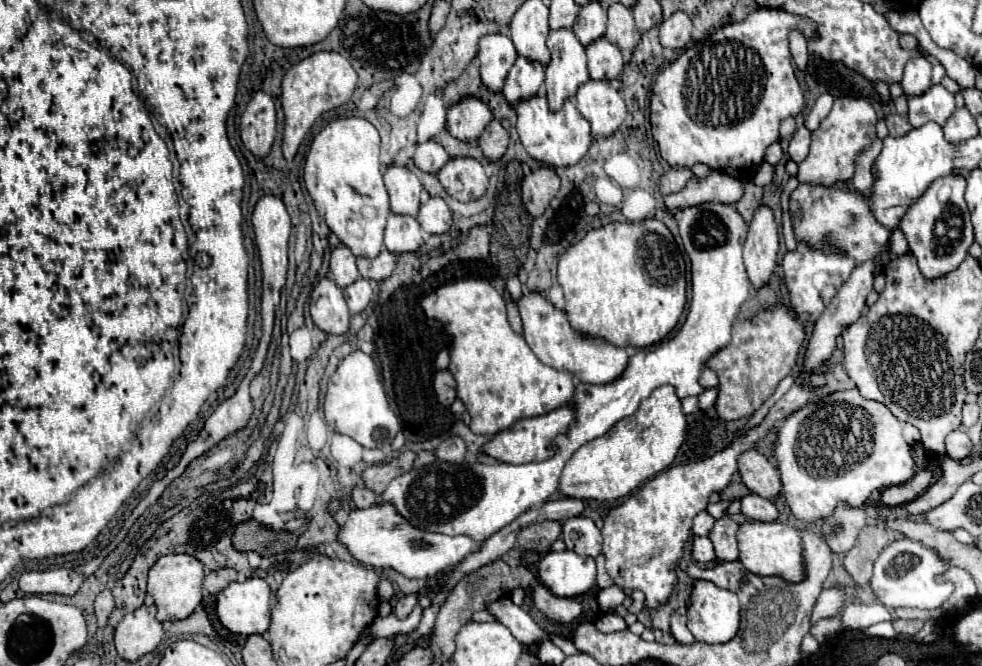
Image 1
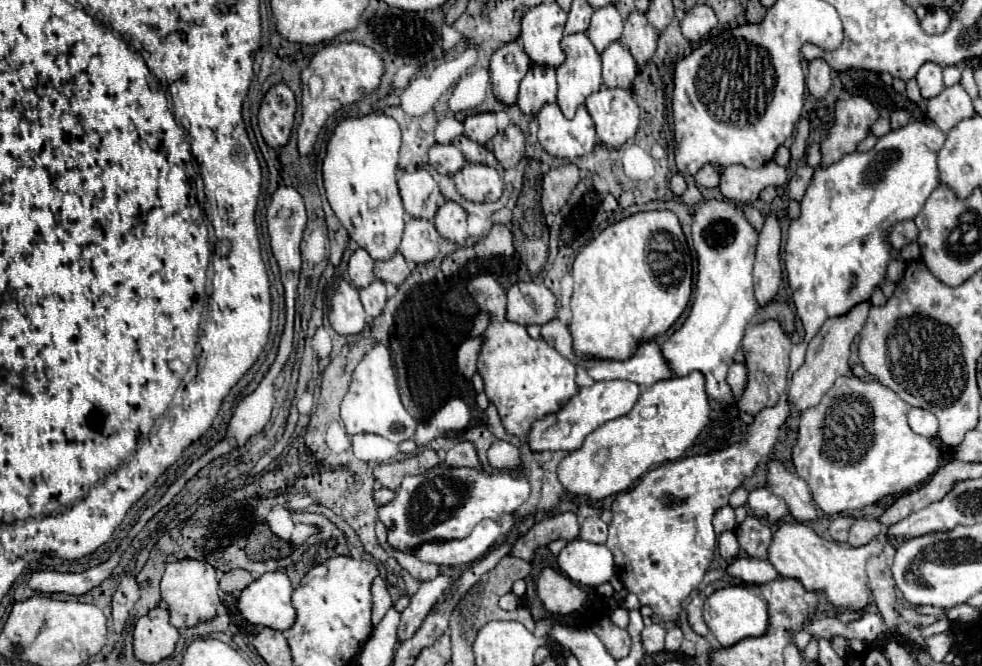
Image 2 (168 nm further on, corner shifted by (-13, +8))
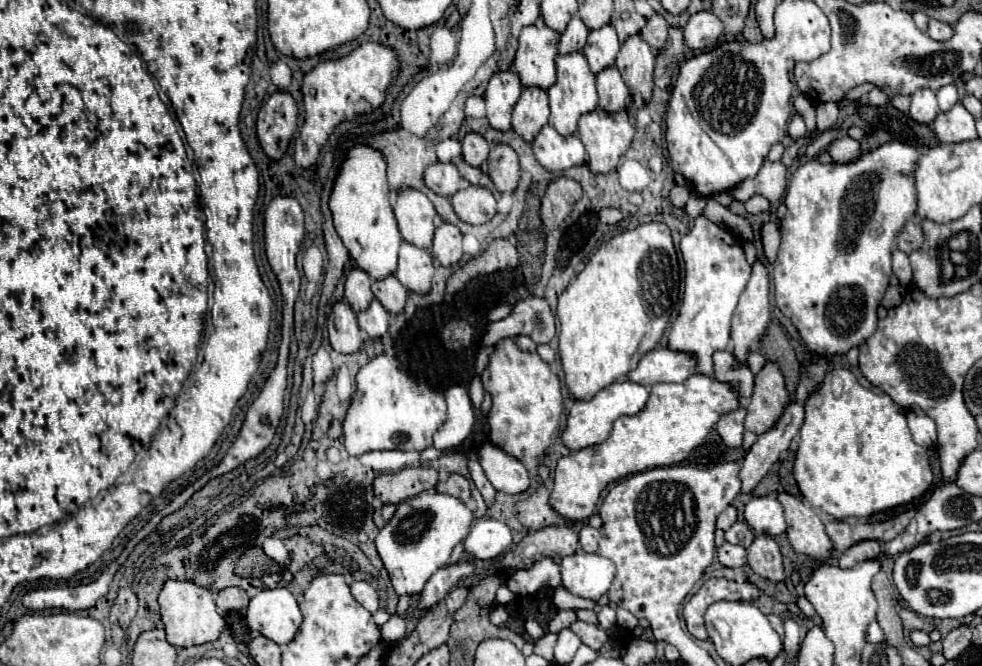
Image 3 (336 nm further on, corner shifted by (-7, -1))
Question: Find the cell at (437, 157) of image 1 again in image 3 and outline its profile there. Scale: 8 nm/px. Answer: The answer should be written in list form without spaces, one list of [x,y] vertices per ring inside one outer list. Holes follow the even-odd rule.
[[[433,163],[425,169],[425,183],[435,193],[451,197],[459,189],[461,175],[453,163]]]

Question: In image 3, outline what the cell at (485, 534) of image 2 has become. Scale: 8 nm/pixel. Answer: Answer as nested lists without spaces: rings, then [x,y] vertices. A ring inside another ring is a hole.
[[[479,519],[471,533],[465,537],[463,547],[469,559],[495,559],[503,553],[513,541],[513,531],[495,519]]]

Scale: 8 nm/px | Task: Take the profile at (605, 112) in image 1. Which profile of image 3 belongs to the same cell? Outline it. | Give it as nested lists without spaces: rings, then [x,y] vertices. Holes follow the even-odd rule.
[[[595,109],[579,119],[577,133],[589,155],[589,169],[593,173],[609,173],[629,149],[635,127],[629,123],[625,111],[607,113]]]

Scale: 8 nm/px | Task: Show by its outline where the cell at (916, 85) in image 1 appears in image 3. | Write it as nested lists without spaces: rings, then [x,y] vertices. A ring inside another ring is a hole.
[[[927,87],[915,91],[911,95],[911,117],[917,121],[917,123],[931,123],[933,117],[939,113],[939,107],[937,107],[937,99],[935,99],[935,93]]]

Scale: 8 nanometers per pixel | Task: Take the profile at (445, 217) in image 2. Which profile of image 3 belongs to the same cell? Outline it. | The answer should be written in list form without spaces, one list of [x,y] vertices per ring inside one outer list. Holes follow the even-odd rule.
[[[441,223],[435,229],[433,237],[433,253],[439,259],[441,265],[453,265],[461,259],[463,249],[461,249],[461,231],[451,225],[451,223]]]

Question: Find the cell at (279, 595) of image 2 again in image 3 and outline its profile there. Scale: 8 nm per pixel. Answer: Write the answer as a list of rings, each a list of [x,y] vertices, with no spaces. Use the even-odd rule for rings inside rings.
[[[275,587],[261,589],[249,601],[245,619],[249,629],[283,645],[295,637],[301,625],[301,611],[295,597],[285,587]]]

